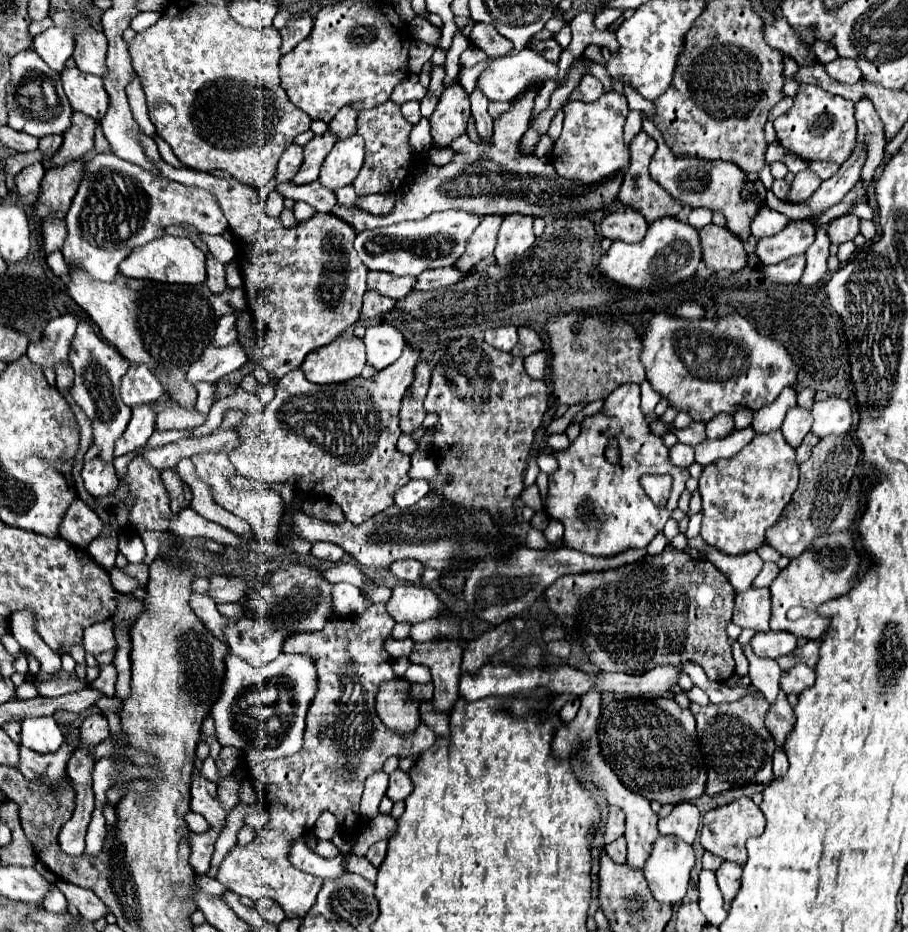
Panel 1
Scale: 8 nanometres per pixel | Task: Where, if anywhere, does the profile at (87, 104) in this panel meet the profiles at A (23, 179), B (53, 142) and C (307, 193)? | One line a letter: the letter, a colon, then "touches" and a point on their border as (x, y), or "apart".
A: apart
B: apart
C: apart

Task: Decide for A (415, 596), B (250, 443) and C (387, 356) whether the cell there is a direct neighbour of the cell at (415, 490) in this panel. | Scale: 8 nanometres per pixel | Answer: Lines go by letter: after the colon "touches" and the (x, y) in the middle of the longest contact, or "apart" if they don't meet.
A: apart
B: touches (397, 489)
C: apart

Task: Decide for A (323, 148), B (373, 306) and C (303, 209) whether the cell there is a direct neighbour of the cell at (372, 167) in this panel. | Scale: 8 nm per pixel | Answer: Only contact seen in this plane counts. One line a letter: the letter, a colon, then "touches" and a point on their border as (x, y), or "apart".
A: apart
B: apart
C: apart

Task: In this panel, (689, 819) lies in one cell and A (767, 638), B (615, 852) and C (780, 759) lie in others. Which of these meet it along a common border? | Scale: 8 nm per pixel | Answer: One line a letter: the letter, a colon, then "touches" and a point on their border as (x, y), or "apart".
A: apart
B: apart
C: apart

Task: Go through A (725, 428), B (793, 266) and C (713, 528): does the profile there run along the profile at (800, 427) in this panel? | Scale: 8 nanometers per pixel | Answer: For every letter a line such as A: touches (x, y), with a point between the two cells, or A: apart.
A: apart
B: apart
C: touches (785, 439)

